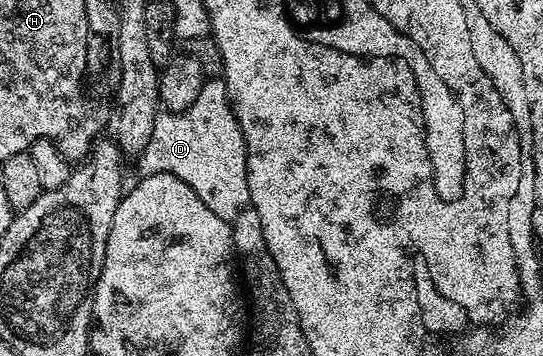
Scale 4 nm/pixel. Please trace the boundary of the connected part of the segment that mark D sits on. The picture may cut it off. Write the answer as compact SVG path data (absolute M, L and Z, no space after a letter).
M210 78L199 92L199 100L178 114L158 113L151 140L139 156L142 175L173 174L183 180L215 212L231 220L250 205L247 184L247 152L224 81Z

